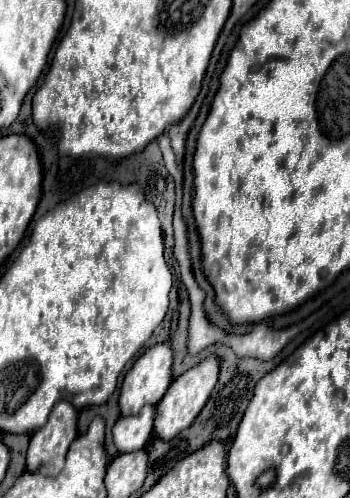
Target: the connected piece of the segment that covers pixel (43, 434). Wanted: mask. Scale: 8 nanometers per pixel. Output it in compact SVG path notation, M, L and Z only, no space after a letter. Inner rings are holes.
M58 402L40 430L30 438L26 470L42 468L44 474L58 474L64 468L64 458L70 442L78 436L78 414L70 402Z

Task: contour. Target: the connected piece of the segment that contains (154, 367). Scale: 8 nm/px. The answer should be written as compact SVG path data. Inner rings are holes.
M160 342L156 346L150 346L144 354L136 358L130 372L124 376L122 388L120 388L120 412L122 416L138 414L142 406L146 404L158 404L162 396L166 394L170 382L172 382L172 362L174 362L174 350L170 342Z

